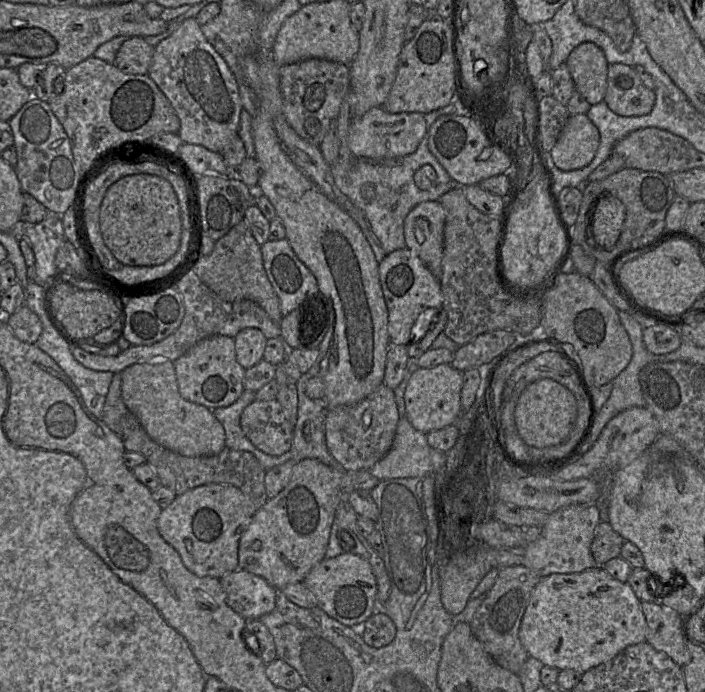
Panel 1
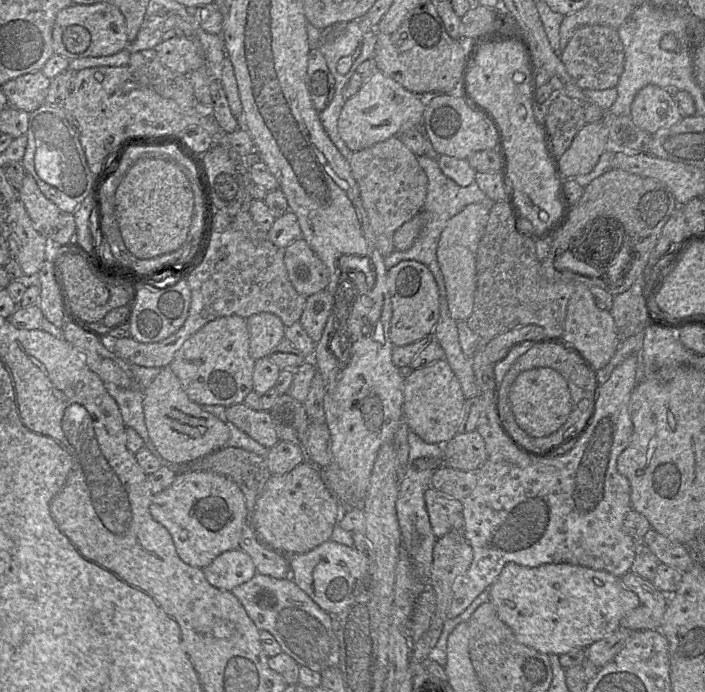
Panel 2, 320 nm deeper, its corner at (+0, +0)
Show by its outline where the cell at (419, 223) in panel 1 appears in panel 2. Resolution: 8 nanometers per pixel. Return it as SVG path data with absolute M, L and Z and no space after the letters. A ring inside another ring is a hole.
M482 203L467 205L454 215L443 229L438 247L437 260L442 272L449 312L457 322L466 321L473 311L476 291L476 254L489 218L490 207Z

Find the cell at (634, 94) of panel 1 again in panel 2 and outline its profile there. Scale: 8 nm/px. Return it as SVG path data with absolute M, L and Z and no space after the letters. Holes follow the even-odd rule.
M646 85L635 95L629 116L634 124L650 134L669 128L684 116L672 95L657 85Z

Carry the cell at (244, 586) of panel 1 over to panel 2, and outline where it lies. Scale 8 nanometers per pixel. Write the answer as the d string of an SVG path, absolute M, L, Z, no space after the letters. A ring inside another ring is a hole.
M239 548L223 552L202 570L210 585L226 591L232 591L257 573L250 556Z

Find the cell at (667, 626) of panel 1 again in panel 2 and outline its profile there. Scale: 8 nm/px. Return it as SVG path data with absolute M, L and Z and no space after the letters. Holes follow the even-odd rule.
M631 571L621 577L624 586L639 598L639 605L628 612L621 627L631 631L660 630L668 607L668 596L651 581Z

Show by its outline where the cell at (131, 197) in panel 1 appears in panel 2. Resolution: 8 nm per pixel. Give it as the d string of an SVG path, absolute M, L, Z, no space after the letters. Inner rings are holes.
M155 158L138 160L125 174L115 194L116 217L126 248L140 259L178 249L190 229L194 194L184 173L173 163Z

